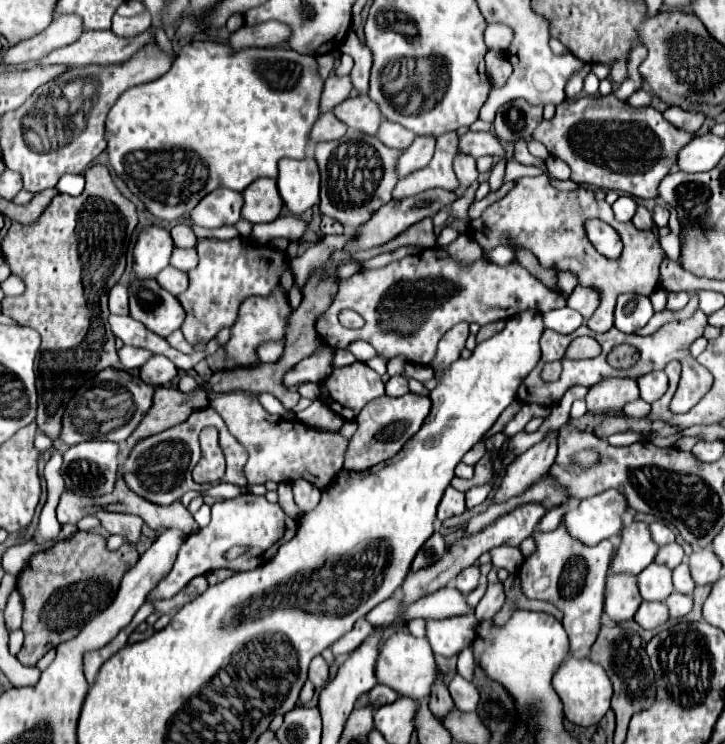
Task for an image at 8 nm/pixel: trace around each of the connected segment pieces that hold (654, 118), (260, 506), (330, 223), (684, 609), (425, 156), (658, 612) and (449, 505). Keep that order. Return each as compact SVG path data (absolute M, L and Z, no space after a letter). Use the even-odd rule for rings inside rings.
M613 94L599 96L599 98L579 98L579 100L565 100L557 106L553 120L543 120L533 140L541 142L553 156L561 158L573 172L573 182L595 186L601 190L621 190L637 198L657 198L657 186L661 178L667 176L671 166L677 162L679 150L693 138L683 130L675 130L659 110L655 108L633 108L627 102L617 100Z
M243 492L237 498L231 500L219 500L211 506L211 522L209 526L197 530L195 534L187 536L187 540L183 542L175 566L171 568L171 572L163 578L163 582L159 582L159 586L149 594L149 600L153 598L171 598L175 596L179 590L185 588L185 584L201 574L207 574L211 570L217 568L231 568L231 570L253 570L261 564L265 564L267 560L271 560L271 556L277 552L279 544L291 540L297 532L297 518L287 516L279 504L271 504L265 500L265 496L255 496L251 492ZM233 546L249 546L249 552L245 552L243 556L239 556L233 562L227 562L223 558L225 550L233 548Z
M321 216L321 232L323 234L343 234L343 226L329 216Z
M673 592L665 604L669 606L669 614L671 618L681 618L685 614L689 614L689 610L693 608L693 598L691 596L685 596L685 594L679 594L679 592Z
M417 136L413 146L403 150L401 156L397 158L395 174L399 178L405 178L405 176L409 176L415 170L425 168L429 164L429 160L433 158L433 148L435 148L435 138L421 138L421 136Z
M643 602L635 614L635 622L645 630L653 630L653 628L665 624L667 618L669 618L669 614L667 614L667 606L663 602Z
M449 486L443 494L443 500L439 504L439 510L437 510L437 518L439 522L451 518L451 516L459 516L463 514L467 508L465 508L465 494L455 490L453 486Z

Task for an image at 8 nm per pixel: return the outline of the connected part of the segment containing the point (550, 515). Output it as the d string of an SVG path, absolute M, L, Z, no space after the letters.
M563 504L551 508L551 510L541 518L541 522L539 522L539 530L555 530L555 528L561 524L565 512L567 512L567 506L563 506Z

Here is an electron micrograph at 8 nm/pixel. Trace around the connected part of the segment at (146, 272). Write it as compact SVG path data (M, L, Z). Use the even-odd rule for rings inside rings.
M149 226L145 228L135 244L133 256L135 256L135 264L133 264L133 272L137 274L137 278L157 278L159 270L169 266L169 258L173 252L173 240L169 236L167 230L157 228L157 226Z

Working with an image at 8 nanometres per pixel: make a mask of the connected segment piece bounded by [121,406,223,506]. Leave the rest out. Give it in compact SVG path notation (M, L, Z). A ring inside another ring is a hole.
M211 406L195 410L191 414L191 418L187 418L185 422L181 422L161 434L141 440L131 450L127 462L121 468L127 486L141 498L145 498L153 504L159 504L159 506L173 504L189 490L199 490L199 492L207 490L211 484L195 484L191 478L191 470L195 468L195 464L199 462L199 456L201 456L199 434L207 426L223 426L223 418Z

